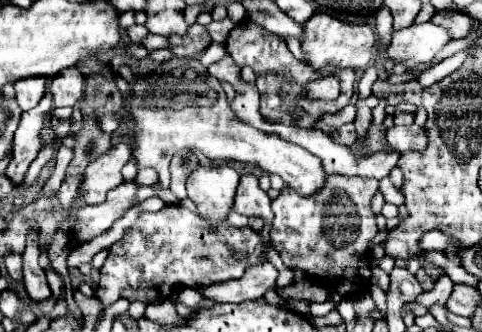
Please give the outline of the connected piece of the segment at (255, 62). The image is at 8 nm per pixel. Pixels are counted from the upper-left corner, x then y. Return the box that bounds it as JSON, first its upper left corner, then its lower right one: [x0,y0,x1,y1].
[226,20,352,128]

